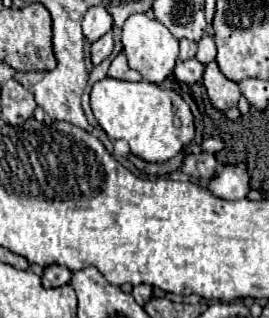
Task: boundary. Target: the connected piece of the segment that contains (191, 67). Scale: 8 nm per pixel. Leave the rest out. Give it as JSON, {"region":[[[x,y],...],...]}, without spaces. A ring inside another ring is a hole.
{"region":[[[196,58],[184,60],[184,62],[178,60],[178,62],[176,62],[176,68],[174,68],[174,72],[172,72],[174,80],[186,82],[186,84],[198,82],[198,80],[202,78],[202,74],[204,74],[204,64],[200,64]]]}

